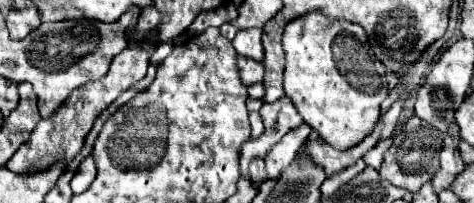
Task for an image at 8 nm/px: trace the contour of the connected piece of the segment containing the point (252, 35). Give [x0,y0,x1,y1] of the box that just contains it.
[233,30,263,62]

